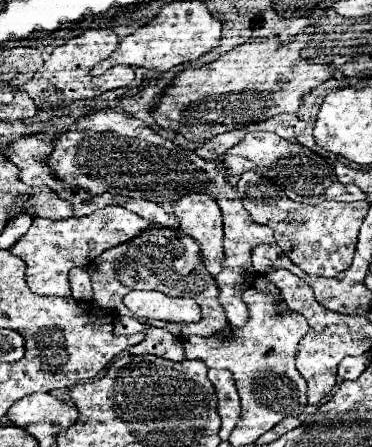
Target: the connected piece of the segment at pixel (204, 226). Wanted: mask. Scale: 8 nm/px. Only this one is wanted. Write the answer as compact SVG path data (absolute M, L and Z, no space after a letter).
M200 193L186 195L172 203L172 211L180 219L180 227L184 229L184 233L200 243L208 271L212 275L220 273L224 263L224 231L222 213L216 201Z

